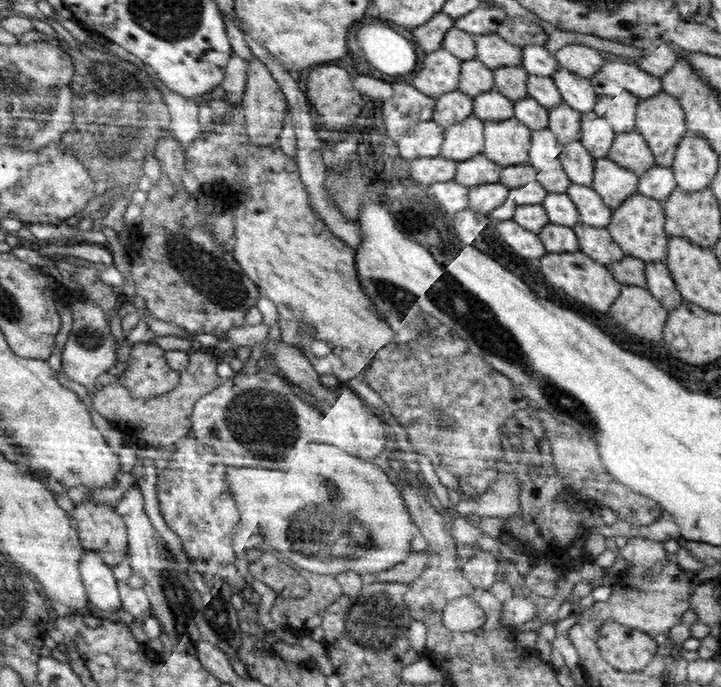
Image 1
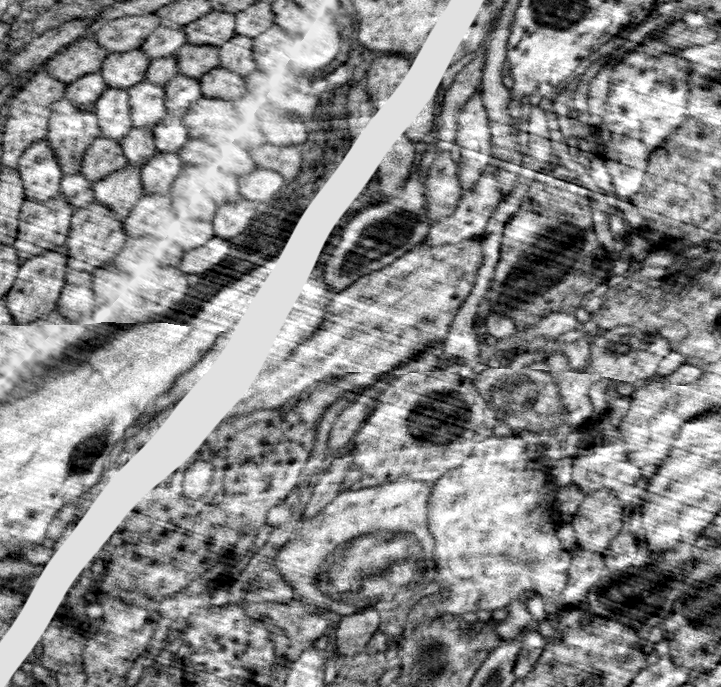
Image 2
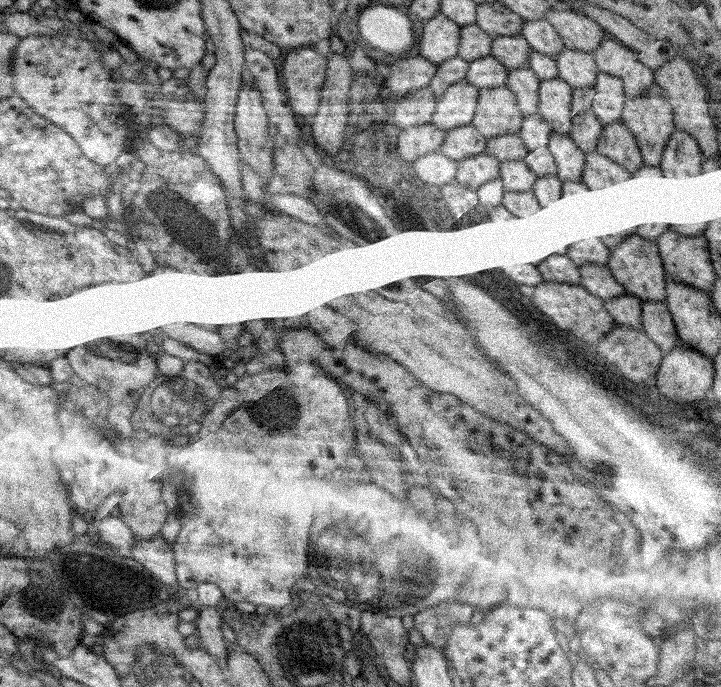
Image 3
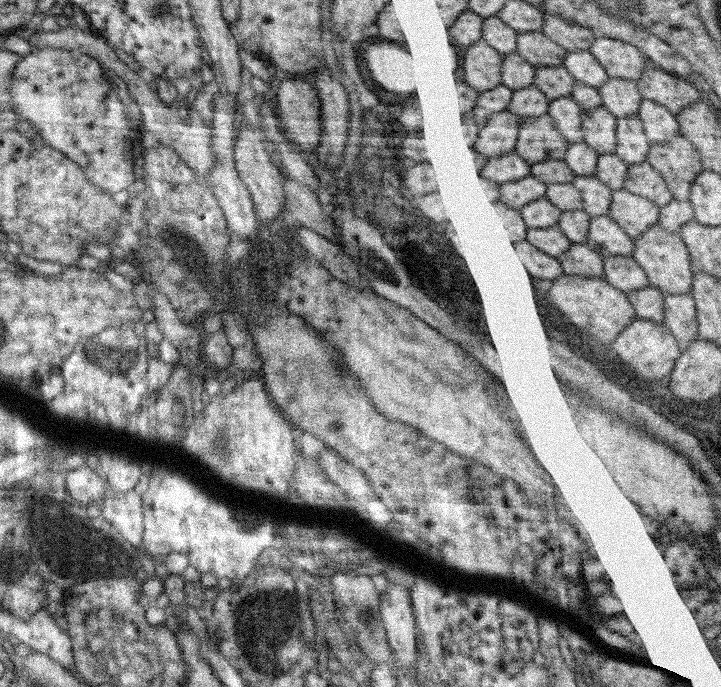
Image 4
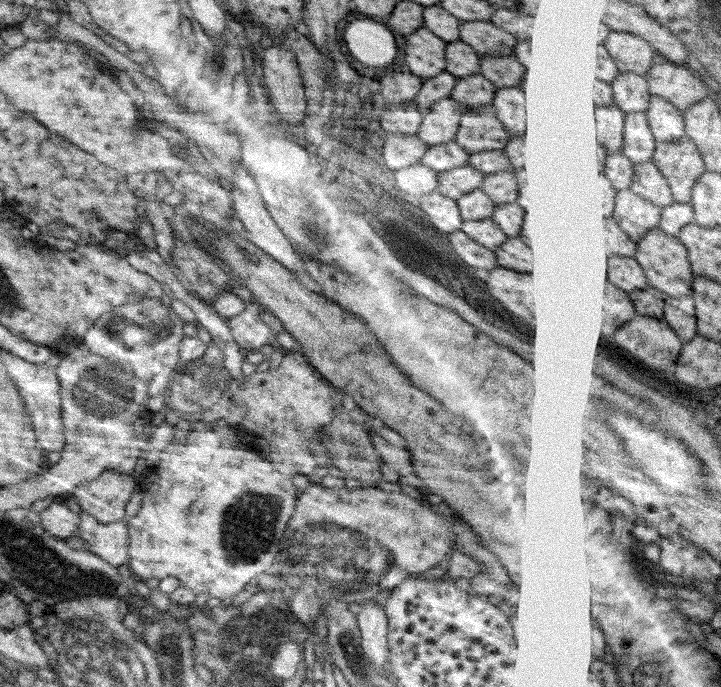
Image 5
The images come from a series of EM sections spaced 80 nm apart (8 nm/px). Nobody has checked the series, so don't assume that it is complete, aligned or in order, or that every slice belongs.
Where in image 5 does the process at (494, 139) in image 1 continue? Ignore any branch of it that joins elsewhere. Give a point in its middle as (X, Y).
(480, 131)

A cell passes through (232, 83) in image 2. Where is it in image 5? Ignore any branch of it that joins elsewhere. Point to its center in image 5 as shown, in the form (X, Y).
(475, 90)

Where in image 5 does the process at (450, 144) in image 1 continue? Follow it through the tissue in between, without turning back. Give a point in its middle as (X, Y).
(440, 127)

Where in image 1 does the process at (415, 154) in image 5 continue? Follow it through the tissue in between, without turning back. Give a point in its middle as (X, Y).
(426, 172)

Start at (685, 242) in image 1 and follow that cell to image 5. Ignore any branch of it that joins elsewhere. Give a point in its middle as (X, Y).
(720, 316)

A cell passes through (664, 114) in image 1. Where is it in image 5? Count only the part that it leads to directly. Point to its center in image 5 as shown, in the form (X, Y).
(682, 164)

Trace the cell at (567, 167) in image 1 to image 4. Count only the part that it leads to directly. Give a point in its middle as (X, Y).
(597, 196)

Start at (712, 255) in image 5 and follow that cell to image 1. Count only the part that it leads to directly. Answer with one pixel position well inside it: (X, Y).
(697, 216)

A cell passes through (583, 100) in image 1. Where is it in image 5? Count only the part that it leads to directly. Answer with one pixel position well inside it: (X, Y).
(631, 93)

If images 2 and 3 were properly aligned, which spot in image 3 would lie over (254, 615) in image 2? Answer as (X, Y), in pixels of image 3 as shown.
(486, 620)

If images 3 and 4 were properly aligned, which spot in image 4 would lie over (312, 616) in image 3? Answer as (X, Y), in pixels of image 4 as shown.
(276, 590)

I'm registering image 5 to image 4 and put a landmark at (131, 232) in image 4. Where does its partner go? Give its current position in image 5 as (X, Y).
(146, 219)

